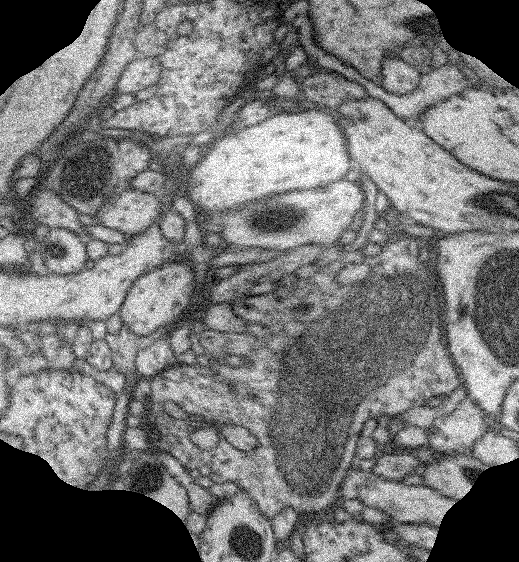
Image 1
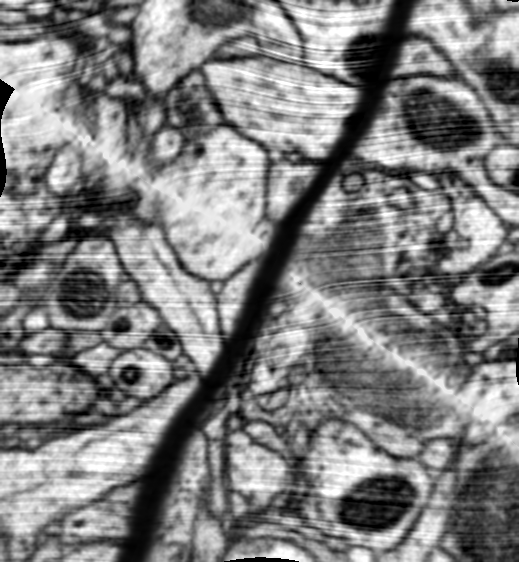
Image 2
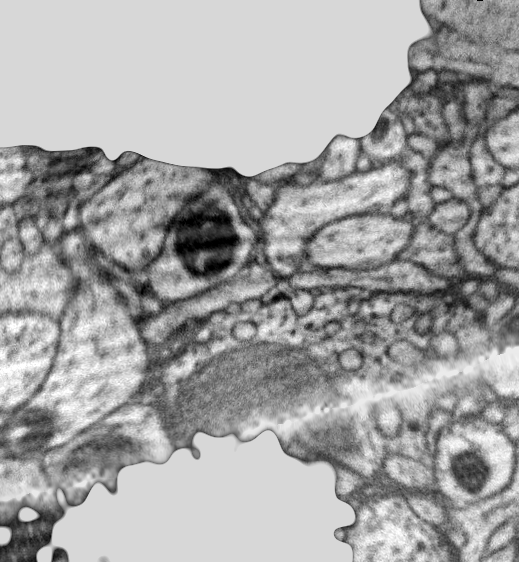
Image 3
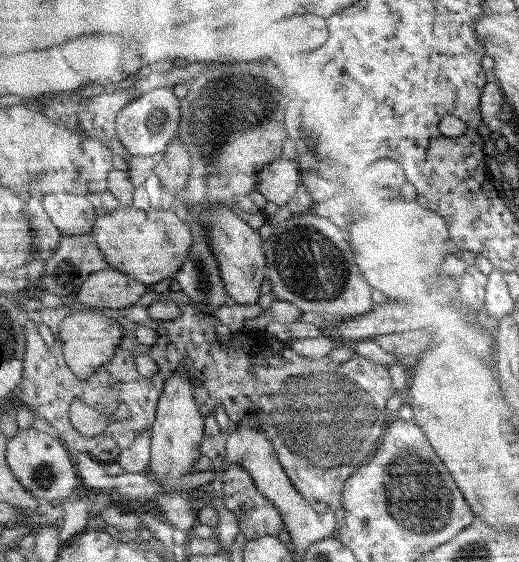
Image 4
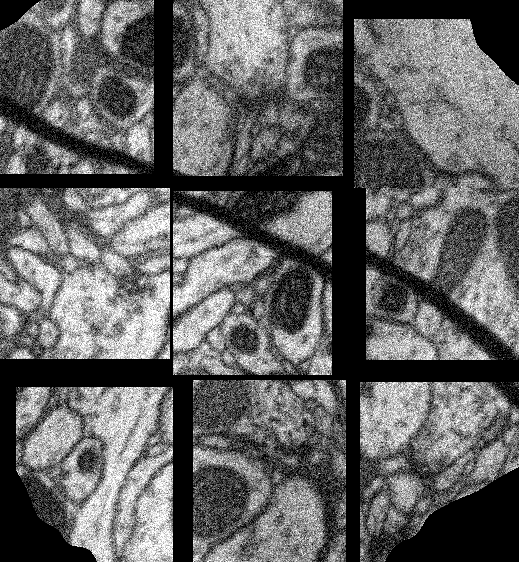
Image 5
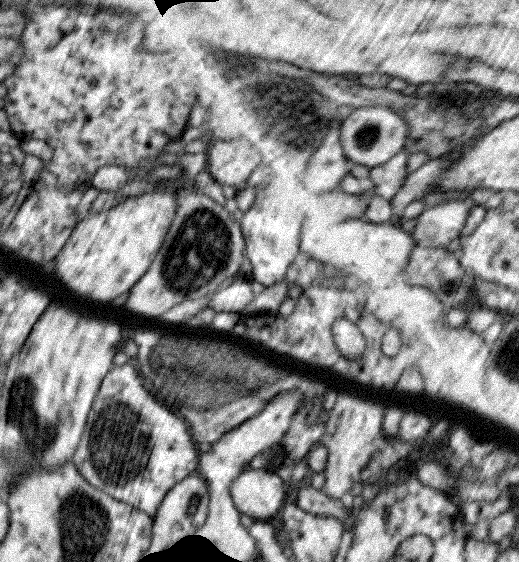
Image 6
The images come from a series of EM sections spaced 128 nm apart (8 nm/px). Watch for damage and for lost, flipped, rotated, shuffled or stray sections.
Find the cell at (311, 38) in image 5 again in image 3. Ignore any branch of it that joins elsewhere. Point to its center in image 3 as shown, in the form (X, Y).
(380, 134)

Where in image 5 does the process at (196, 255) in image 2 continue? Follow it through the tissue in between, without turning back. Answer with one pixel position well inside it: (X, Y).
(382, 393)

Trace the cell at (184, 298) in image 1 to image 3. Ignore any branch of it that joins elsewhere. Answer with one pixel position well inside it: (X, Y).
(358, 243)

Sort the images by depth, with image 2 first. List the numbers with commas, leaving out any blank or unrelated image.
2, 1, 3, 6, 4, 5

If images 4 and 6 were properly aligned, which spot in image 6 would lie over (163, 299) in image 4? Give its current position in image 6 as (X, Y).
(351, 290)

